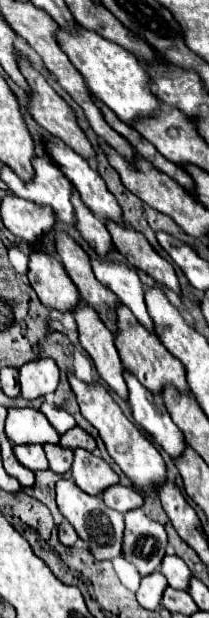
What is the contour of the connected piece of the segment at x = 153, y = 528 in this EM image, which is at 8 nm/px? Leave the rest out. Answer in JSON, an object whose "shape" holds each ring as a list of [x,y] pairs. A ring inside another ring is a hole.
{"shape":[[[143,510],[125,514],[123,556],[137,566],[141,576],[147,576],[161,566],[165,548],[167,532],[159,522],[147,518]]]}

